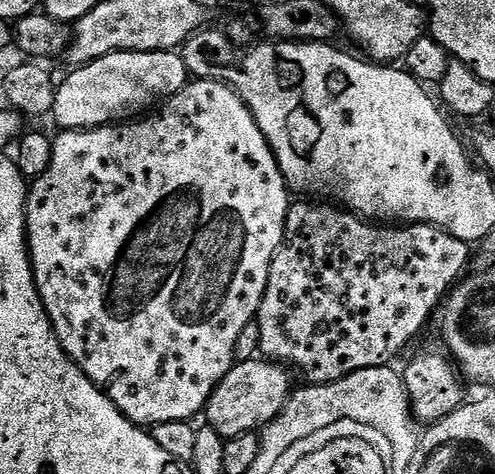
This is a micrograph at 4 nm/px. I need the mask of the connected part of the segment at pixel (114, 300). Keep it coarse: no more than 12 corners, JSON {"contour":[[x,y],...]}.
{"contour":[[196,79],[61,130],[28,253],[132,423],[236,363],[290,188]]}

